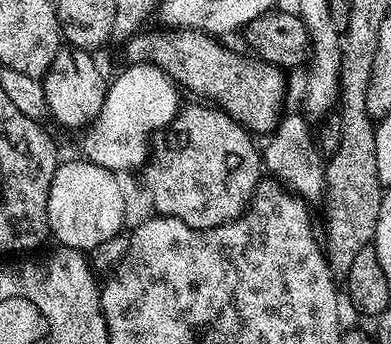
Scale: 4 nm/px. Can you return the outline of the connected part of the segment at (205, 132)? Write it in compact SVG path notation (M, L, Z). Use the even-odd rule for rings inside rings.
M181 107L175 120L163 133L164 140L155 141L154 151L142 172L155 211L162 216L177 216L191 228L213 228L236 220L251 205L256 185L262 179L262 156L258 144L252 141L255 139L219 107L204 107L208 108Z

